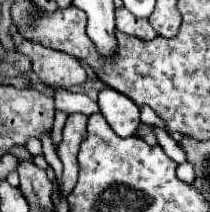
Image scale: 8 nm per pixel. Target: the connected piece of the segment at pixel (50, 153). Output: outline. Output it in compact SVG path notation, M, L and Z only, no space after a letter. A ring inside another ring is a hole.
M43 134L41 142L45 159L47 163L53 168L55 178L58 178L58 182L60 182L62 177L63 165L57 155L56 149L53 147L50 134Z

